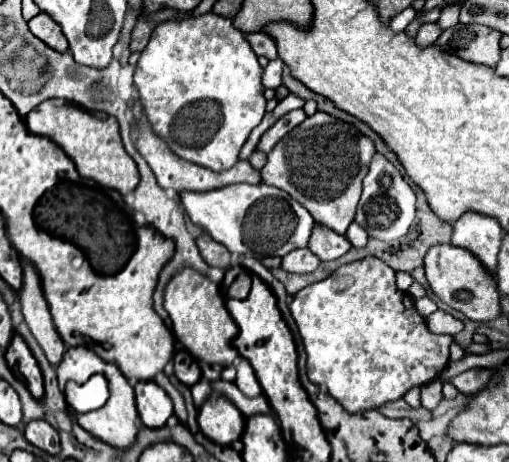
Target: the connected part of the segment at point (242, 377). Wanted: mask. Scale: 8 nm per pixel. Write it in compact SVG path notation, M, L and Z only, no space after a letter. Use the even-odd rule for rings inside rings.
M237 358L235 360L235 368L237 368L237 378L235 378L235 384L237 388L247 394L247 396L259 396L261 394L261 386L255 378L255 372L251 368L251 364L245 360L245 358Z

